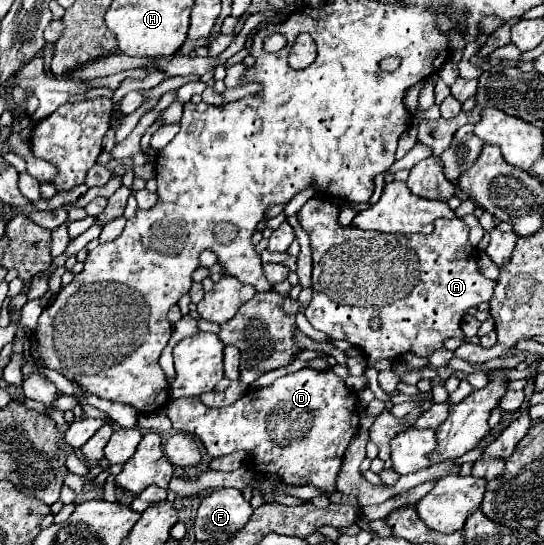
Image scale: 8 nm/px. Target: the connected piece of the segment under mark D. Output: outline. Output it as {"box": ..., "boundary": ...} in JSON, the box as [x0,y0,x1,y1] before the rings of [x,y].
{"box":[167,367,359,493],"boundary":[[[311,367],[279,377],[263,389],[249,389],[229,407],[207,407],[199,397],[169,399],[167,417],[171,419],[173,429],[197,435],[211,457],[223,457],[233,451],[247,451],[255,459],[259,473],[277,475],[287,485],[313,485],[327,493],[335,493],[335,477],[341,469],[343,453],[359,431],[359,405],[355,391],[351,391],[331,369],[317,371]]]}

